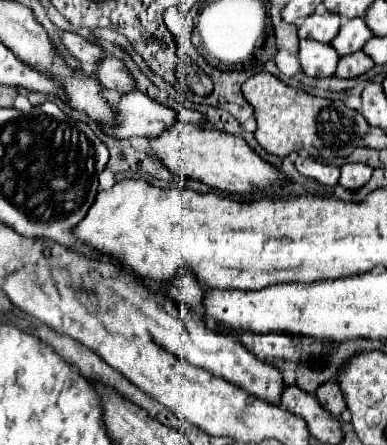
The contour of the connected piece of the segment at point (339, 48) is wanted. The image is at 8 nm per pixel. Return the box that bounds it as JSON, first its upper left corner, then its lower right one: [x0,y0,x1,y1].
[331,17,371,57]

